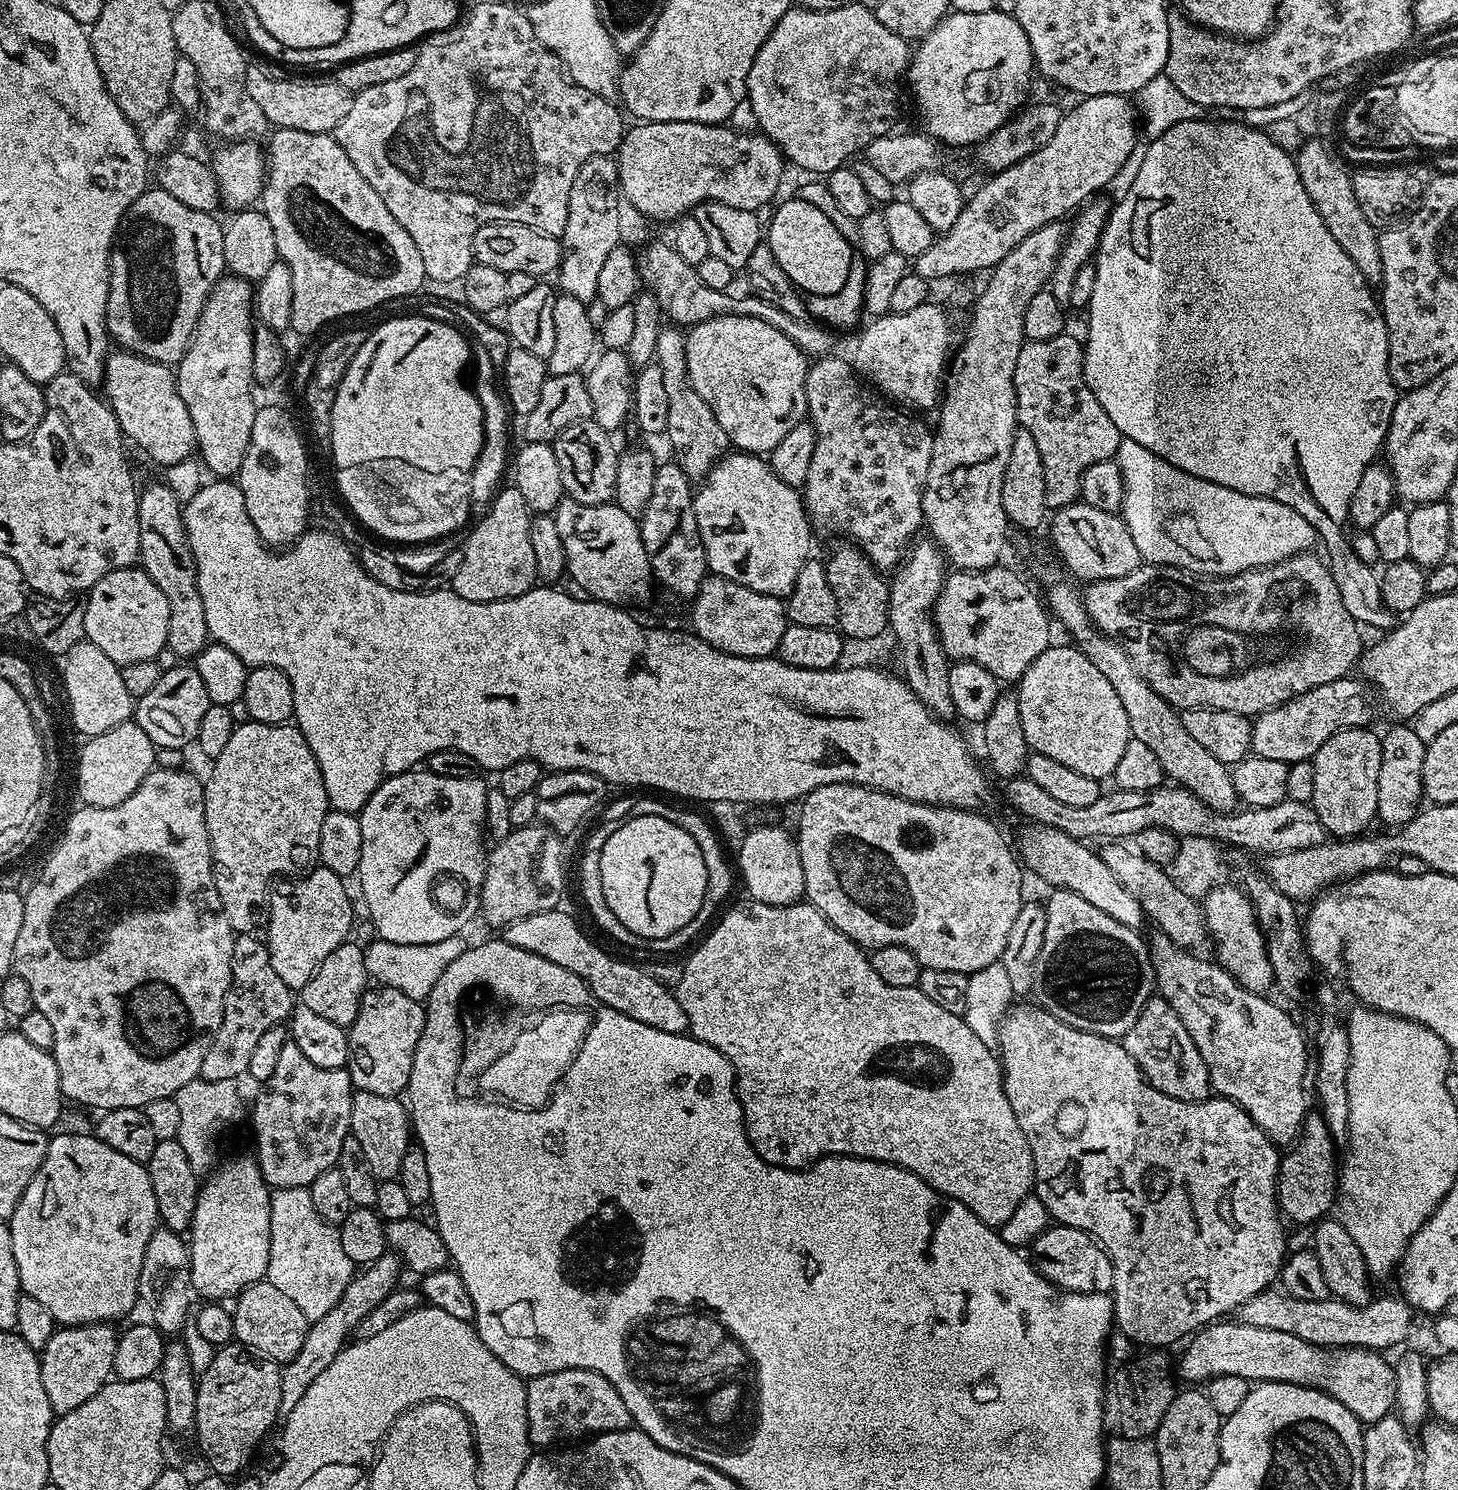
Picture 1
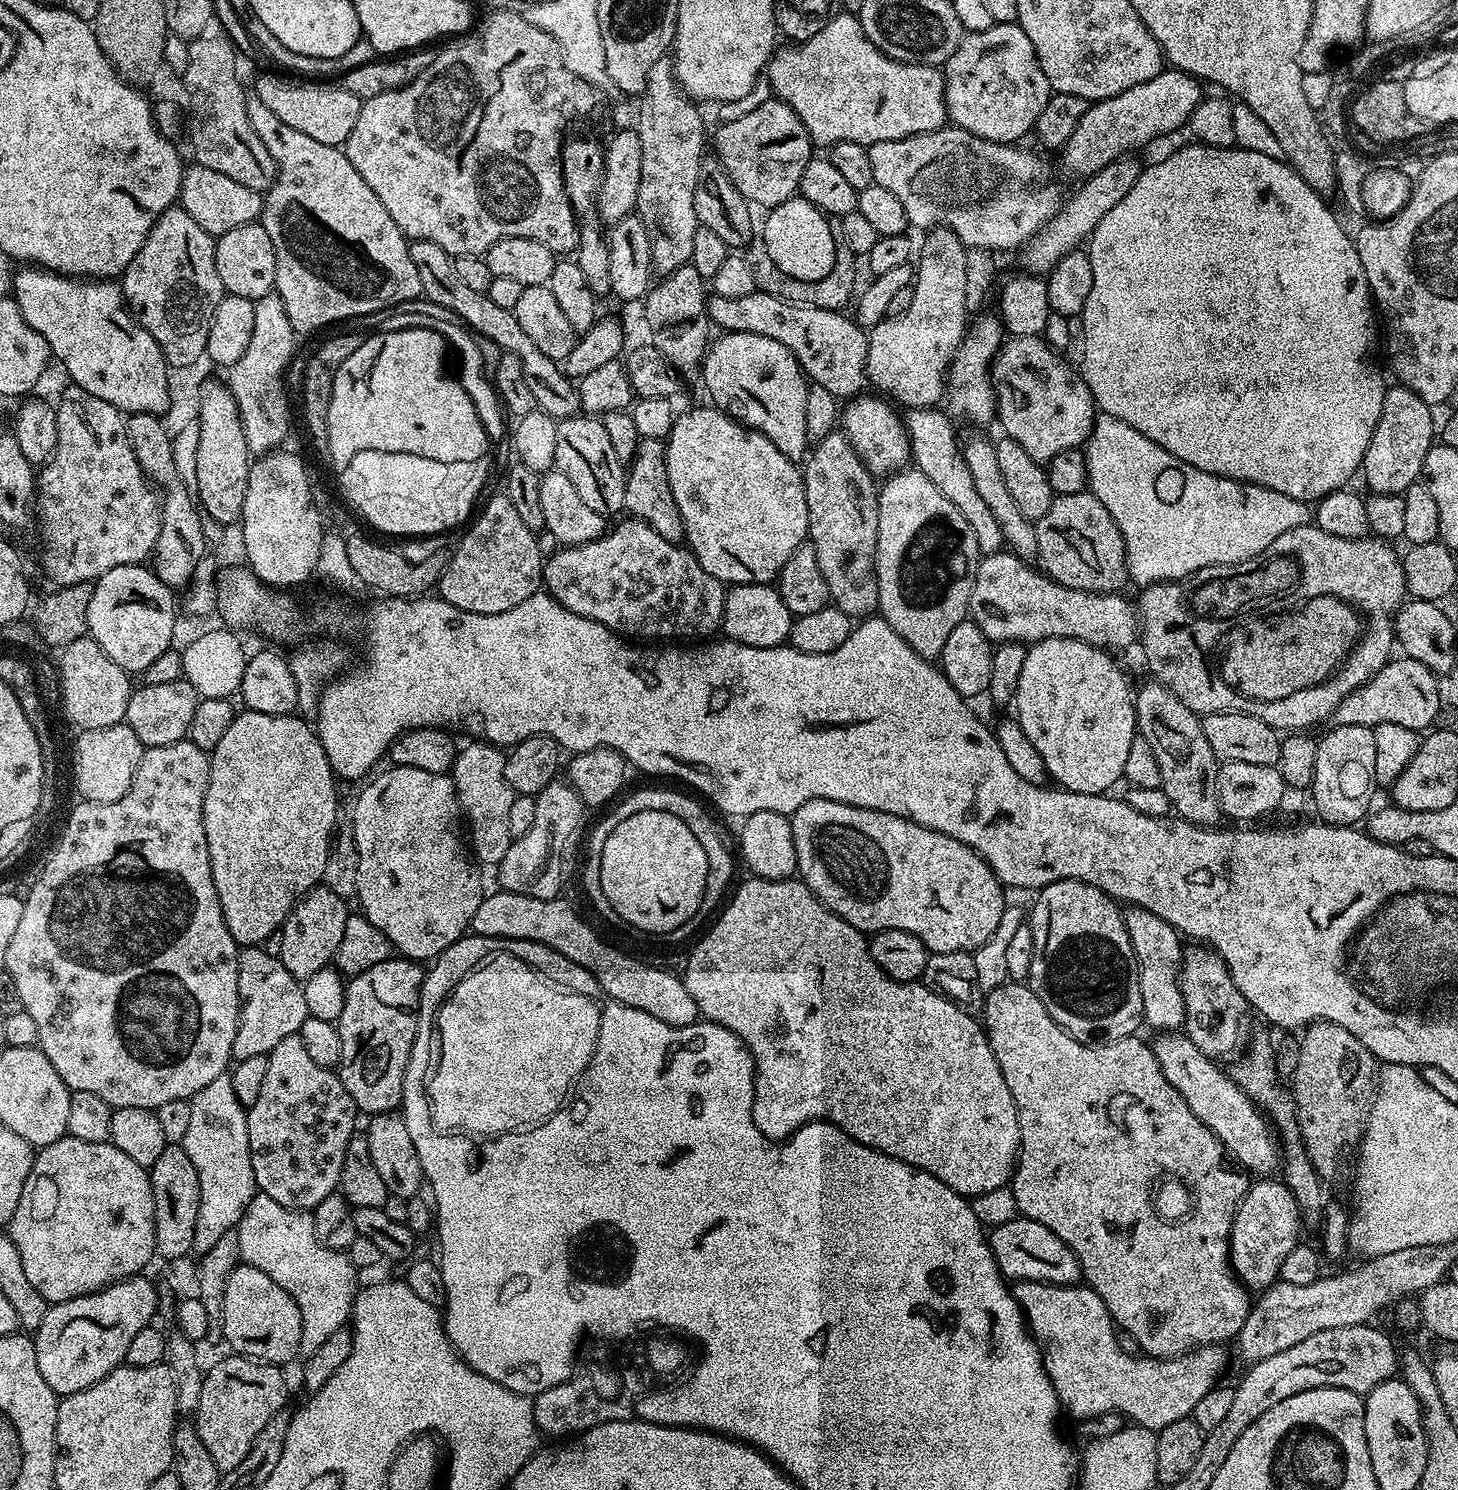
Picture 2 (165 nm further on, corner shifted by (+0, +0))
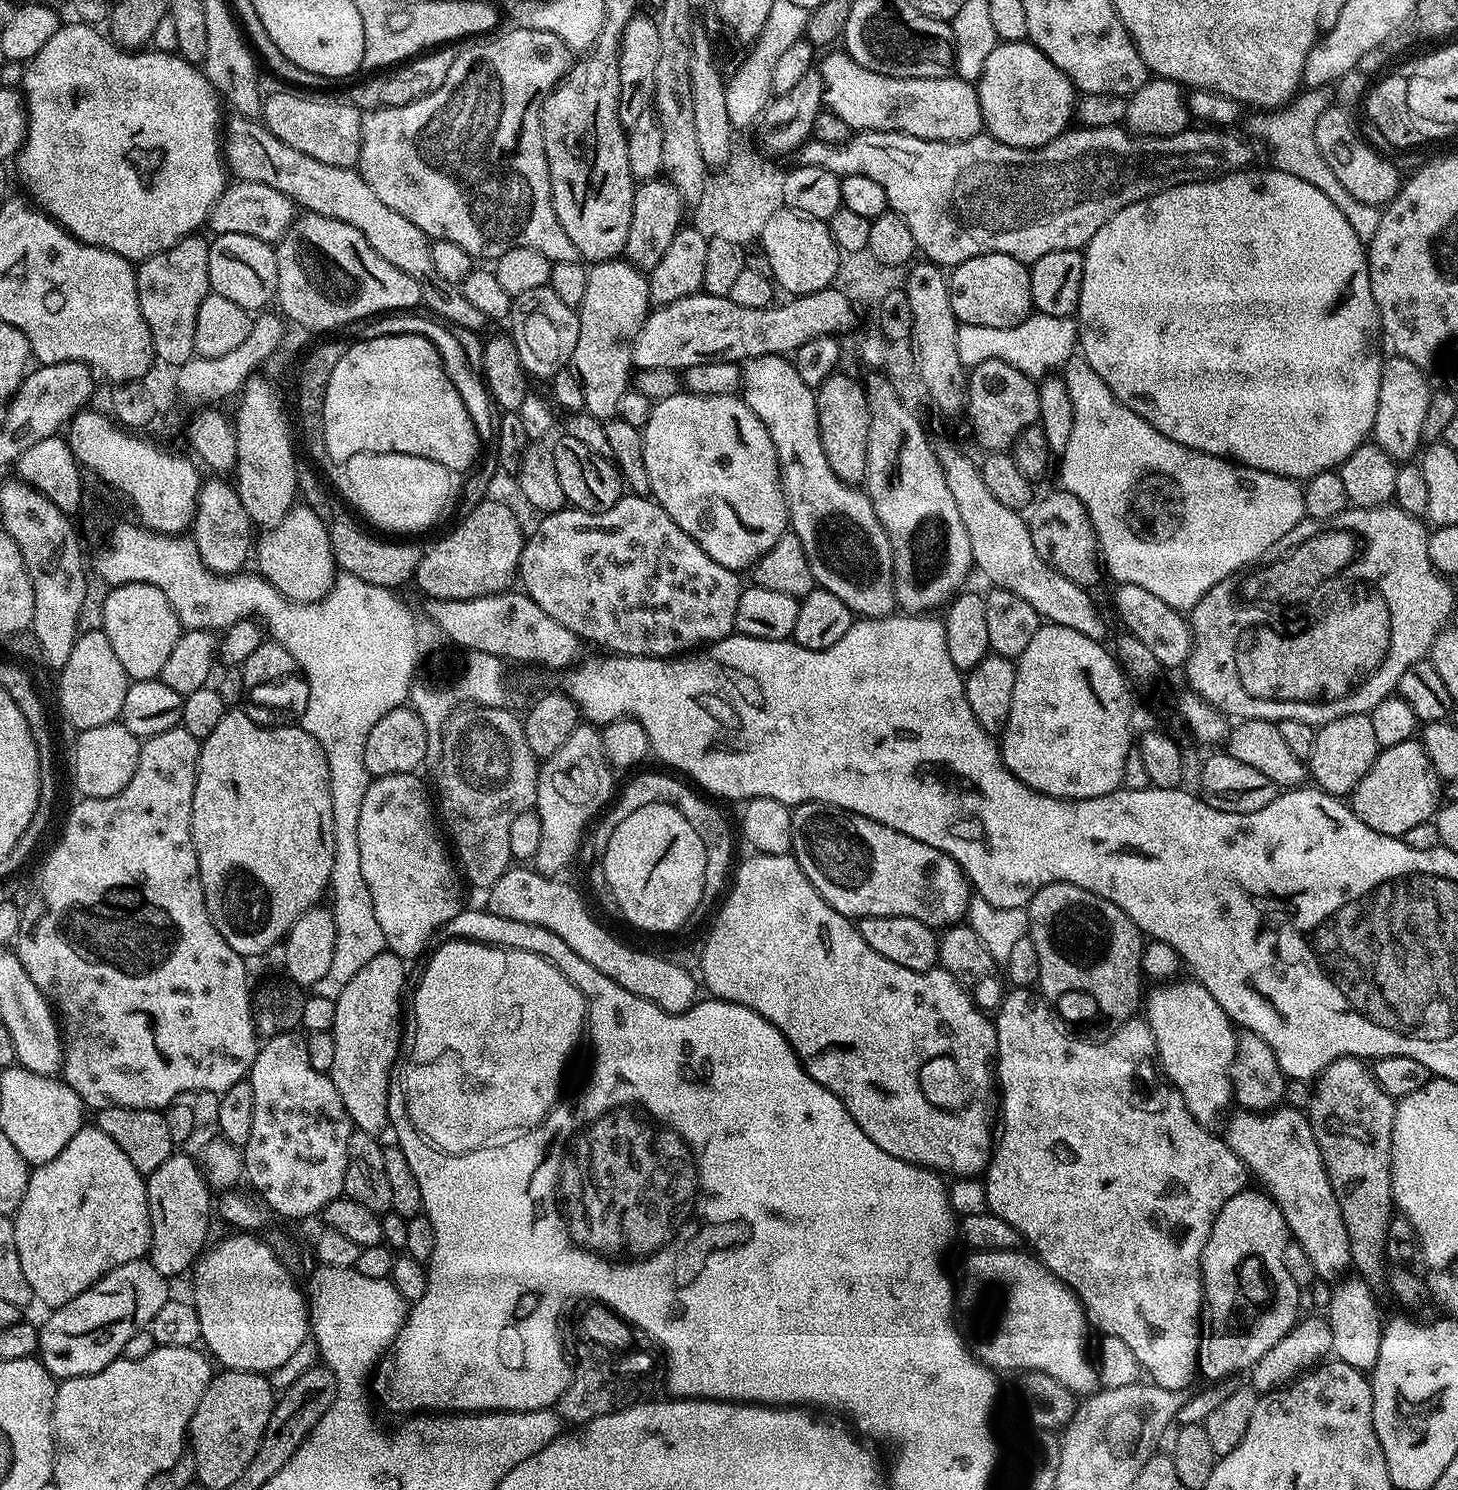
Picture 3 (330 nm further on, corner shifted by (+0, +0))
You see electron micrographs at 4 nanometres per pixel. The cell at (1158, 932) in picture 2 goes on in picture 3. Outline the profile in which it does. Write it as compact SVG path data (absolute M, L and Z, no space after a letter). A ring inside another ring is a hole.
M1187 978L1188 980L1176 980L1173 984L1160 984L1152 993L1147 993L1146 996L1146 1008L1148 1004L1148 1013L1146 1013L1146 1019L1148 1022L1148 1028L1152 1031L1152 1037L1156 1043L1156 1055L1158 1057L1159 1067L1162 1069L1163 1075L1166 1077L1168 1083L1173 1084L1182 1094L1182 1098L1186 1102L1186 1110L1190 1110L1190 1114L1194 1114L1194 1118L1198 1123L1208 1126L1211 1125L1211 1120L1223 1110L1227 1104L1233 1103L1232 1099L1232 1079L1228 1071L1234 1060L1234 1054L1236 1053L1236 1037L1237 1031L1234 1029L1234 1025L1229 1020L1228 1015L1222 1010L1222 1006L1218 1006L1218 1002L1214 1002L1214 998L1210 994L1210 990L1206 990L1206 986L1202 986L1199 980L1195 978Z

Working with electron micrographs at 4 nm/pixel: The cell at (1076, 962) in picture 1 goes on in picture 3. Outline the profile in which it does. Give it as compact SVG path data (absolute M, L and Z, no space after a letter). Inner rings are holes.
M1048 884L1032 895L1026 911L1028 935L1034 942L1034 950L1038 950L1038 988L1045 1001L1061 999L1061 1017L1080 1020L1091 1004L1112 1026L1125 1024L1137 1015L1136 1007L1142 1004L1140 963L1146 940L1140 927L1123 910L1073 884ZM1075 992L1080 995L1076 1004L1068 997Z

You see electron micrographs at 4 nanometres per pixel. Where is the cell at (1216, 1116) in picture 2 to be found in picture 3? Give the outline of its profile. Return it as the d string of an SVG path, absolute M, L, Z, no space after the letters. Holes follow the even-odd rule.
M1277 1106L1265 1113L1237 1111L1237 1116L1230 1117L1222 1131L1222 1139L1244 1163L1245 1169L1260 1179L1259 1187L1271 1196L1278 1210L1282 1210L1291 1239L1306 1250L1306 1258L1310 1258L1316 1276L1322 1278L1351 1265L1350 1238L1334 1190L1330 1190L1330 1178L1307 1115L1301 1109L1299 1112L1296 1108L1284 1107Z

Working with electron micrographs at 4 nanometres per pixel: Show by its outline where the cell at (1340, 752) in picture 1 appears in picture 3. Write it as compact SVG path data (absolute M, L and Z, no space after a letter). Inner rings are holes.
M1350 714L1334 718L1316 728L1314 754L1310 761L1310 780L1317 788L1332 796L1347 797L1362 782L1366 770L1376 760L1381 746L1374 738L1374 722L1368 714Z

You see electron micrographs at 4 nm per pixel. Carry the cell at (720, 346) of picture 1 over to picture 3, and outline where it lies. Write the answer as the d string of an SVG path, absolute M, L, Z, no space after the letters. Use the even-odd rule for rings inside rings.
M780 354L760 356L743 365L742 399L772 435L776 457L780 463L780 485L784 488L784 500L788 504L790 528L802 542L802 550L806 550L806 558L810 562L810 570L817 585L830 590L830 594L838 594L838 598L842 598L842 602L846 602L848 609L857 617L893 615L898 605L892 585L890 540L882 522L874 514L874 506L868 500L867 491L841 483L830 470L820 441L814 389L806 386L802 378L798 378L798 370L791 359Z

